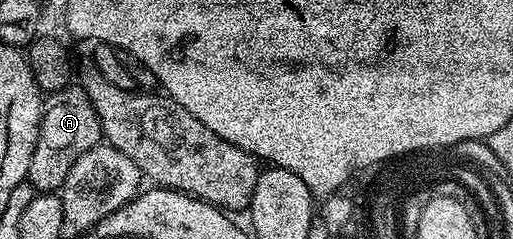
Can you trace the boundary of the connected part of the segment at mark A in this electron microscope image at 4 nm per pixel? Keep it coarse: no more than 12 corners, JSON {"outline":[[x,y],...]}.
{"outline":[[82,85],[47,94],[26,181],[60,189],[103,129]]}

